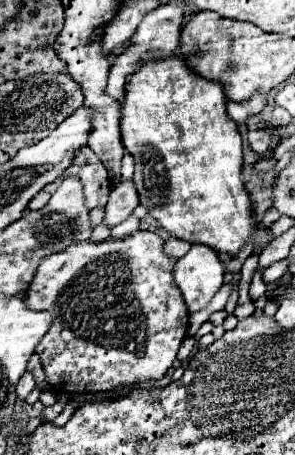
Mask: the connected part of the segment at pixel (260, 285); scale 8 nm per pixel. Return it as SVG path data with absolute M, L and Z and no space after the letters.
M256 272L252 278L252 284L250 284L250 298L256 300L256 298L264 296L264 292L266 292L266 284L262 282L262 272Z

